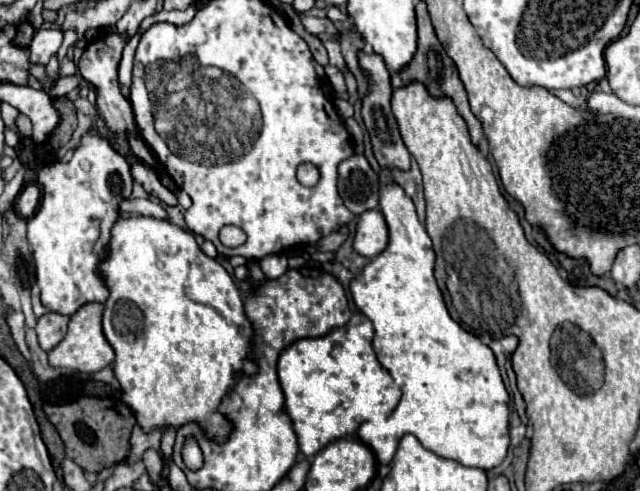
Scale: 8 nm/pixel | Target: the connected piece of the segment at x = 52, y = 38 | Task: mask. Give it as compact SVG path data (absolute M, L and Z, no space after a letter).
M42 28L40 32L34 34L28 50L30 50L30 64L48 64L50 56L58 52L62 44L62 32Z

